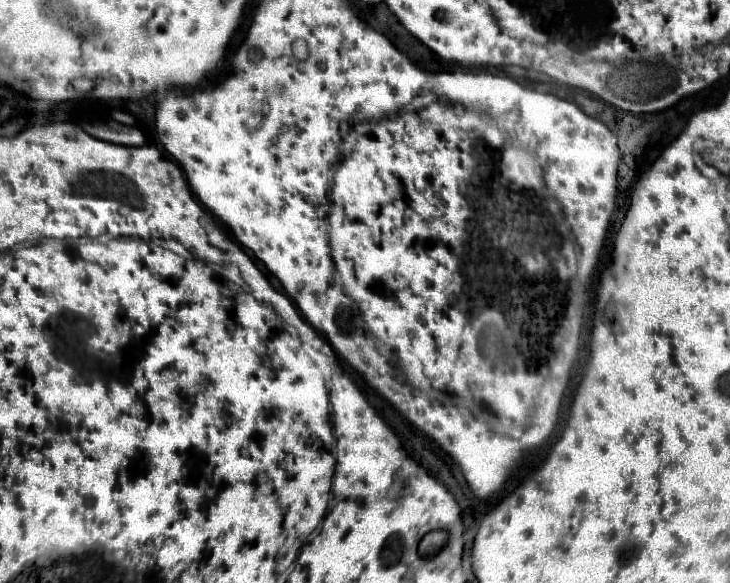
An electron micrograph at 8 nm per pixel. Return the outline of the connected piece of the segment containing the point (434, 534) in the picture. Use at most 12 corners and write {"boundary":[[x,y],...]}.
{"boundary":[[431,531],[421,539],[423,557],[437,553],[447,541],[445,531]]}

